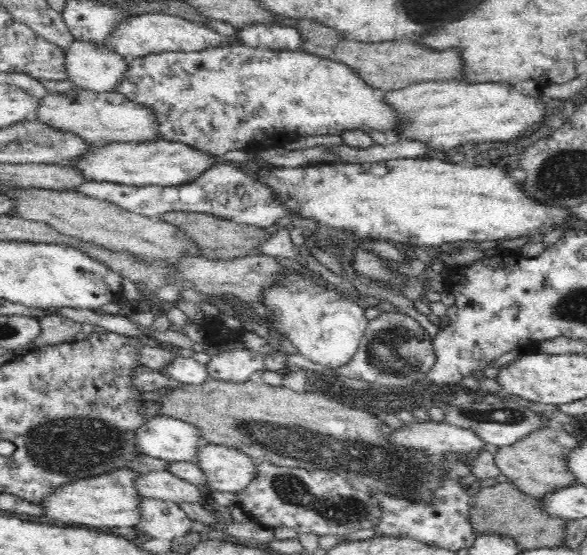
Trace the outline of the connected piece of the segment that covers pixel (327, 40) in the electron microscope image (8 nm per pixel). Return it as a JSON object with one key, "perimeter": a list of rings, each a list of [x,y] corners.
{"perimeter":[[[298,20],[294,29],[300,35],[298,50],[348,66],[366,86],[381,92],[404,89],[420,82],[460,78],[460,74],[462,74],[460,56],[454,50],[446,50],[436,56],[436,52],[420,48],[418,44],[408,42],[408,40],[404,44],[398,41],[368,42],[368,44],[349,41],[342,38],[340,34],[336,34],[336,30],[316,24],[316,22],[310,22],[310,20]]]}

